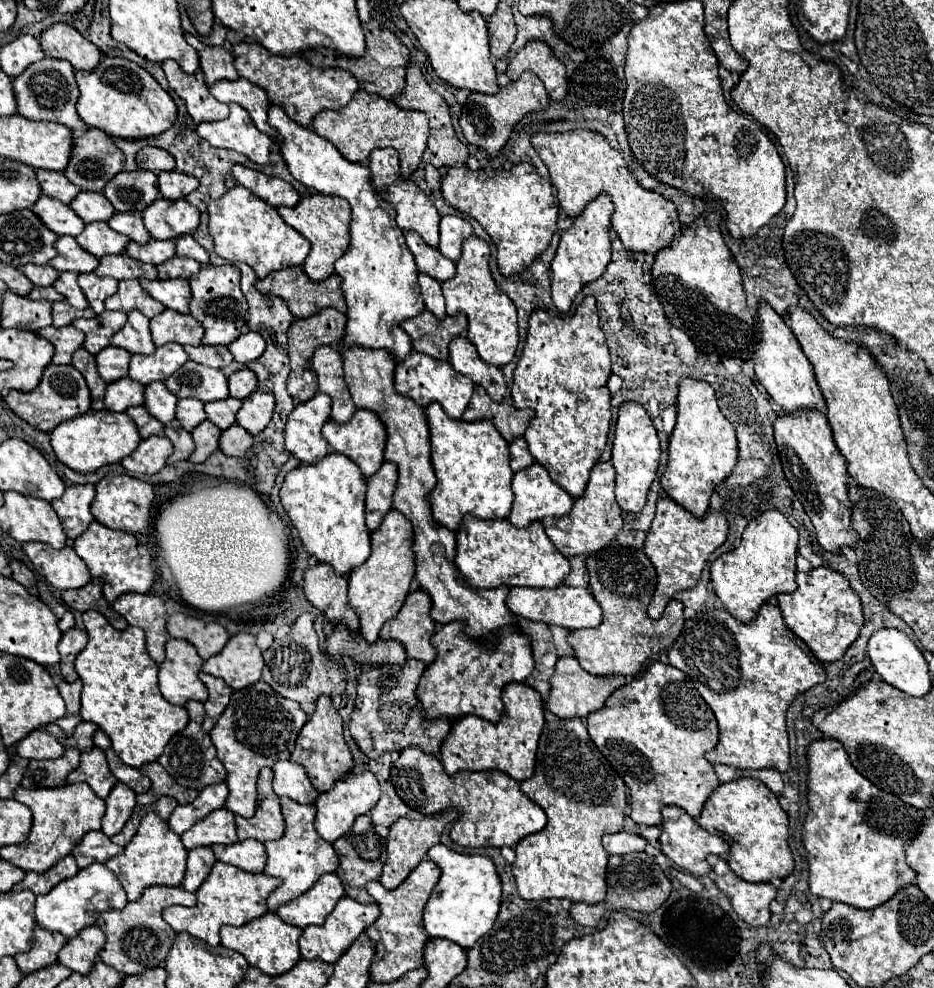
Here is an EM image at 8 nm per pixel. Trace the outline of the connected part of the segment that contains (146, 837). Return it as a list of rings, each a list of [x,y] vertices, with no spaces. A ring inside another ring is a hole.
[[[147,814],[141,820],[141,826],[137,834],[131,838],[131,842],[125,846],[121,856],[113,856],[105,862],[109,870],[117,876],[121,886],[127,892],[127,898],[133,902],[137,900],[145,888],[153,884],[163,884],[163,886],[179,886],[185,874],[185,864],[187,864],[187,850],[181,842],[181,838],[171,832],[167,822],[163,822],[155,814]]]

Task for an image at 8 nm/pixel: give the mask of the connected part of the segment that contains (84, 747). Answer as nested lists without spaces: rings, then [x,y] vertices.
[[[81,722],[75,728],[75,734],[71,738],[61,738],[63,746],[75,746],[81,752],[89,752],[93,748],[93,732],[97,730],[97,726],[93,722]]]

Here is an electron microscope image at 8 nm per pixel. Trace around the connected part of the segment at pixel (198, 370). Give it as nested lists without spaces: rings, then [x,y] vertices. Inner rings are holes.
[[[185,362],[175,374],[165,380],[165,386],[177,398],[197,398],[201,402],[215,402],[229,396],[227,378],[221,370],[201,366],[197,362]]]

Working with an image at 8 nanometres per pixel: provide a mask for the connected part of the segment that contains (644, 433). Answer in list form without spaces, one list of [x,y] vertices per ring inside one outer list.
[[[623,402],[619,406],[619,418],[615,428],[615,440],[613,440],[613,458],[611,464],[617,472],[617,486],[615,486],[615,498],[623,512],[641,512],[651,488],[651,482],[657,476],[657,466],[661,460],[661,446],[657,438],[657,430],[645,412],[645,408],[637,402]]]

